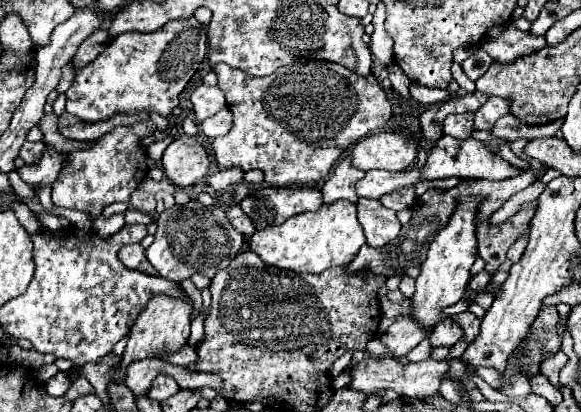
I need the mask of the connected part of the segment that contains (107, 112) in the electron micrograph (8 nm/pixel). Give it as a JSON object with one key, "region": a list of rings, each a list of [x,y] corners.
{"region":[[[195,17],[183,21],[169,21],[153,33],[121,33],[91,63],[87,63],[83,69],[77,71],[73,85],[65,93],[67,95],[65,111],[87,123],[107,121],[117,113],[141,113],[141,111],[159,113],[167,117],[179,105],[179,93],[185,89],[187,81],[197,71],[205,53],[207,53],[207,35],[203,31],[203,25]]]}

